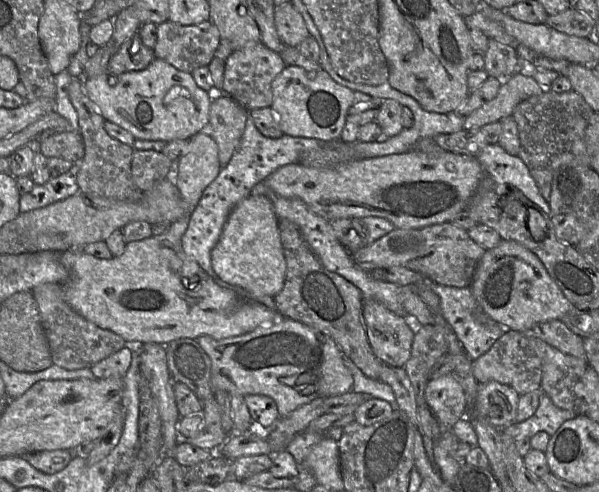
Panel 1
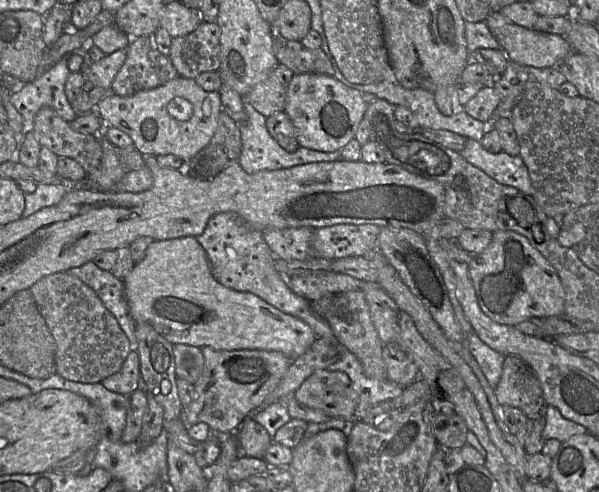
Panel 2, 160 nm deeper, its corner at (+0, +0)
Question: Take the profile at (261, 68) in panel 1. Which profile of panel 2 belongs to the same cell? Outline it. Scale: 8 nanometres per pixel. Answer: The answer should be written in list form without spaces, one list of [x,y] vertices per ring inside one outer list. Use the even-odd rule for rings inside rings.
[[[279,63],[269,77],[242,96],[257,112],[265,117],[284,112],[287,90],[295,73]]]

